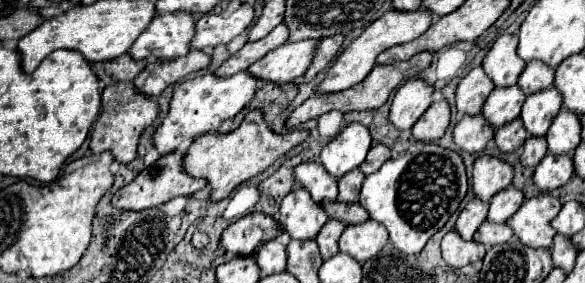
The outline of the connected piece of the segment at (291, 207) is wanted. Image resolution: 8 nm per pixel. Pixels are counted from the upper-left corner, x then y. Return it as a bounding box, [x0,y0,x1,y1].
[278,186,328,240]

